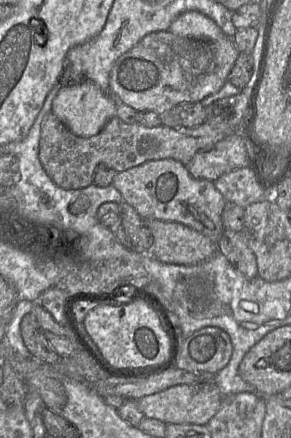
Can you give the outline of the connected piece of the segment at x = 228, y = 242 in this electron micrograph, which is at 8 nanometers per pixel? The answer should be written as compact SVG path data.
M224 229L217 242L217 250L246 278L253 279L258 276L255 254L247 245L241 232Z

